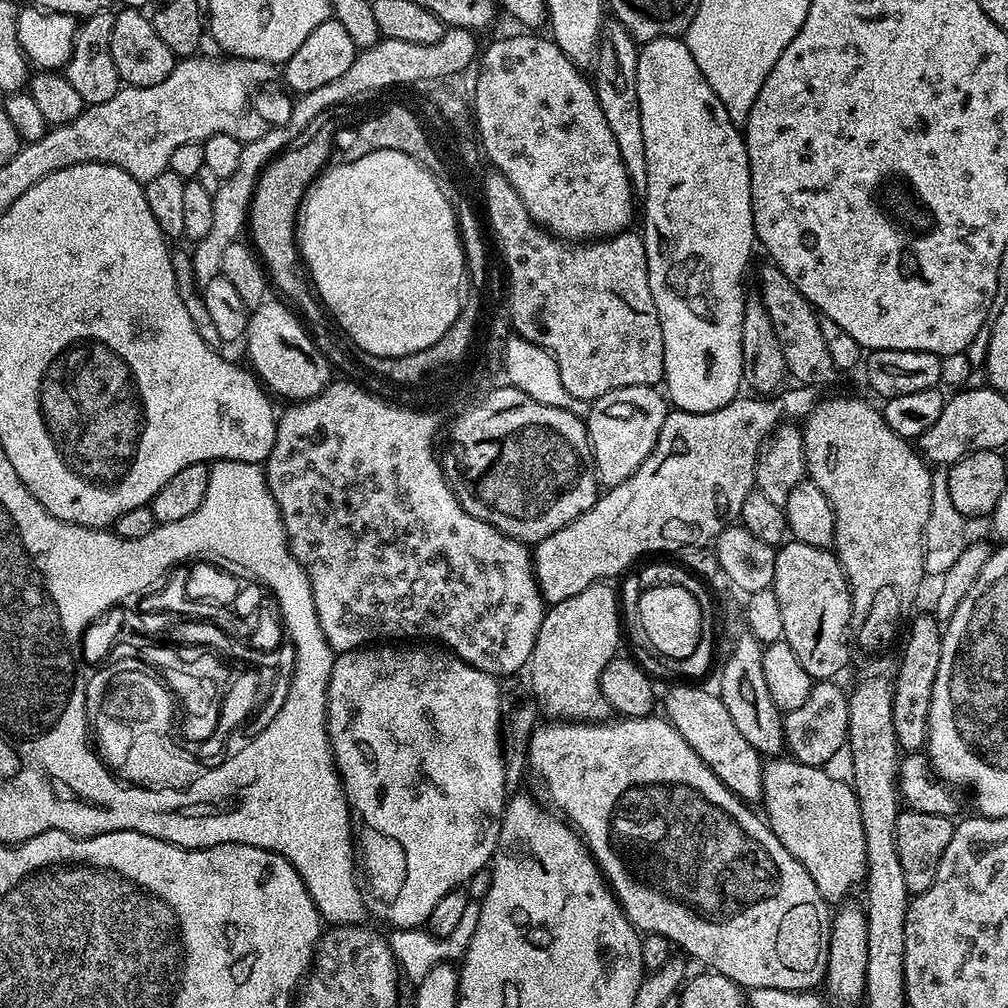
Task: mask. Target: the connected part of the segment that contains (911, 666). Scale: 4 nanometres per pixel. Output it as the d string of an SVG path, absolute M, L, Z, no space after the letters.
M932 614L918 617L908 632L900 666L894 671L892 693L894 734L900 744L901 753L919 752L927 745L930 698L934 694L934 678L938 678L938 662L942 662L943 641L941 621Z

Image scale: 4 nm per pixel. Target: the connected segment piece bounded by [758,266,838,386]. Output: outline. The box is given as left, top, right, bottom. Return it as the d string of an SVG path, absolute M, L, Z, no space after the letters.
M767 266L760 272L760 301L766 306L766 314L770 314L770 322L774 322L774 334L778 334L778 346L782 346L782 354L786 358L788 376L800 386L821 386L828 384L838 369L830 359L830 350L826 346L826 338L822 338L822 326L812 303L782 274L775 266Z

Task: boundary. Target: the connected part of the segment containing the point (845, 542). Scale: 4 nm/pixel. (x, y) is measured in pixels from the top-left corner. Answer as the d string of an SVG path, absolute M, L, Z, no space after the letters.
M836 396L833 400L824 400L821 399L819 403L817 403L816 407L812 409L812 413L808 415L808 417L803 421L802 431L804 433L804 457L806 458L806 466L808 467L808 471L806 473L807 479L812 480L814 482L814 486L818 486L818 490L822 490L822 494L826 494L826 498L828 499L828 505L832 507L834 510L834 526L836 527L836 539L834 541L834 555L837 560L840 561L840 565L842 566L842 570L846 574L846 578L848 579L848 585L850 586L850 590L852 591L852 627L851 631L854 633L854 644L861 648L864 652L884 652L888 647L891 646L892 643L896 640L896 635L900 632L900 623L904 620L904 611L907 610L908 607L911 606L912 603L916 600L916 591L920 588L920 583L923 580L926 580L926 573L924 571L924 527L926 526L926 518L930 518L930 482L932 481L932 473L933 469L930 467L927 460L924 459L923 456L920 455L919 451L909 441L904 440L898 434L894 434L894 430L890 430L890 426L886 426L886 422L884 421L883 411L879 407L876 408L872 404L867 404L864 400L859 400L856 396Z

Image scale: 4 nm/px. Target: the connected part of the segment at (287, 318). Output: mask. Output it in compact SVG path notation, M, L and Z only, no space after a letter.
M269 298L251 309L248 334L242 341L243 347L248 347L248 360L253 368L251 371L269 393L277 392L285 396L288 402L309 400L333 379L333 369L310 332L308 336L309 329L302 323L301 317L287 303L275 299Z

